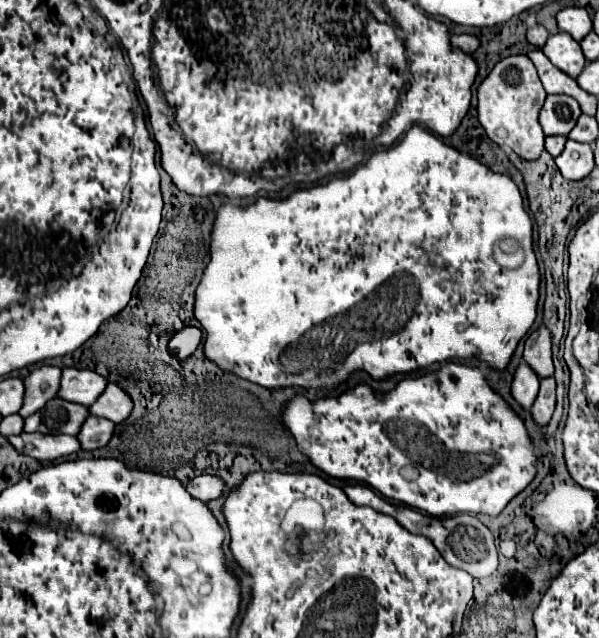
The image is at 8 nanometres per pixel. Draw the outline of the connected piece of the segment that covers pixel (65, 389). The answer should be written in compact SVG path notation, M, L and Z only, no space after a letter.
M64 367L58 397L68 399L72 403L92 405L102 395L106 385L108 385L108 379L98 375L96 371Z

